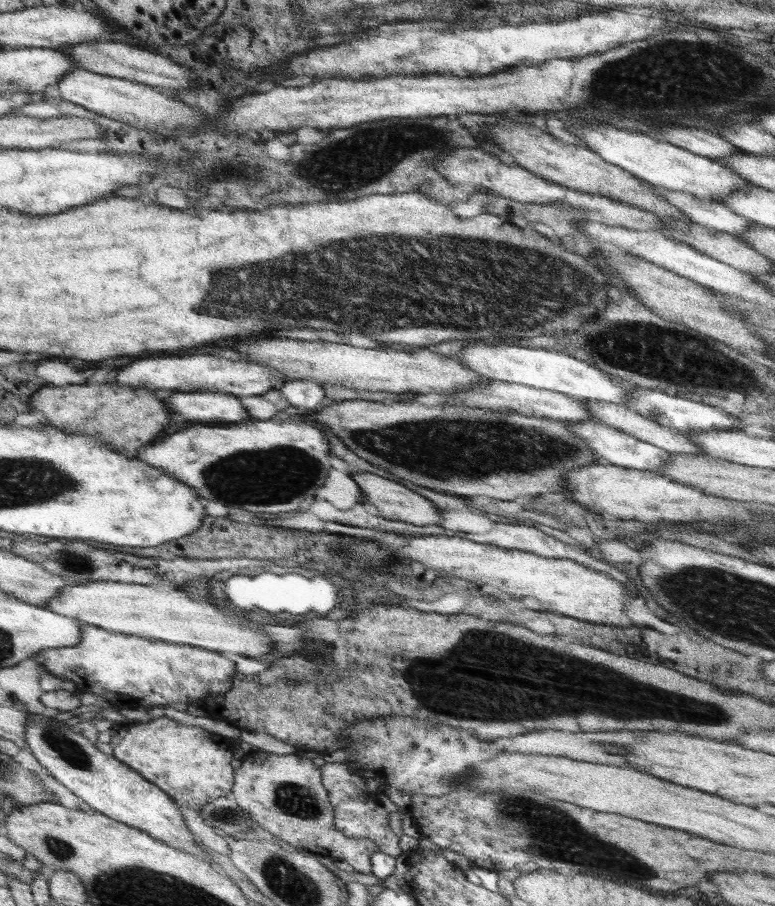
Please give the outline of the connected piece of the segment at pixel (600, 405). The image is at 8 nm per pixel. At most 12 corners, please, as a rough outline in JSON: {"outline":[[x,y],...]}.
{"outline":[[584,401],[600,423],[670,453],[707,456],[674,427],[626,405]]}

